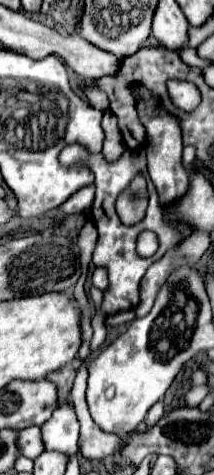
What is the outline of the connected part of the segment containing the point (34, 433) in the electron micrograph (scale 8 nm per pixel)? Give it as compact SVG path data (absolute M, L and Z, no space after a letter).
M28 427L18 433L18 445L20 445L20 455L28 459L36 459L44 451L44 443L40 437L40 427Z

